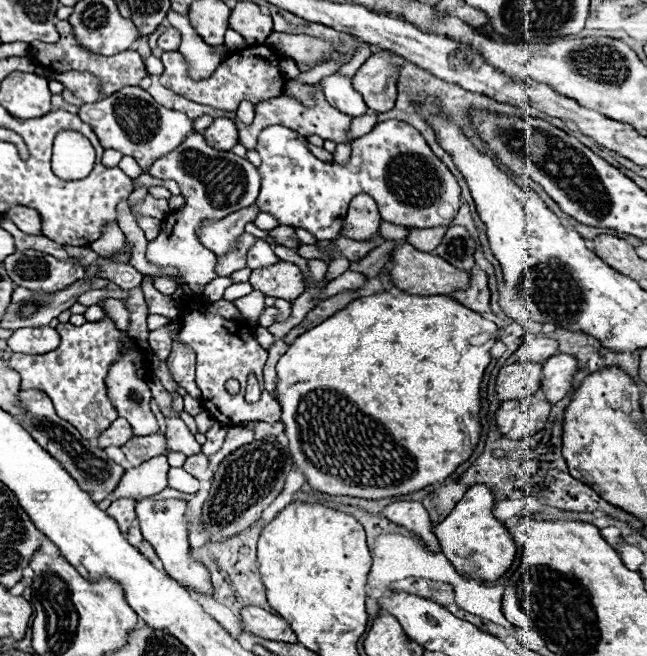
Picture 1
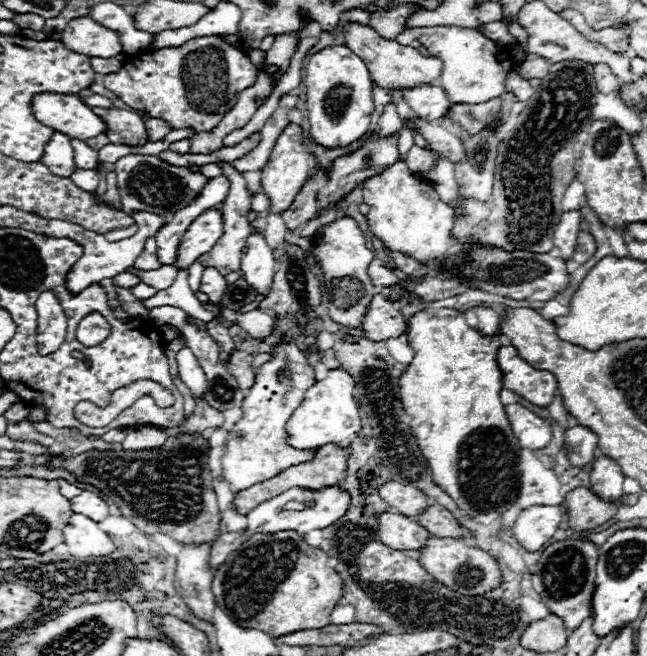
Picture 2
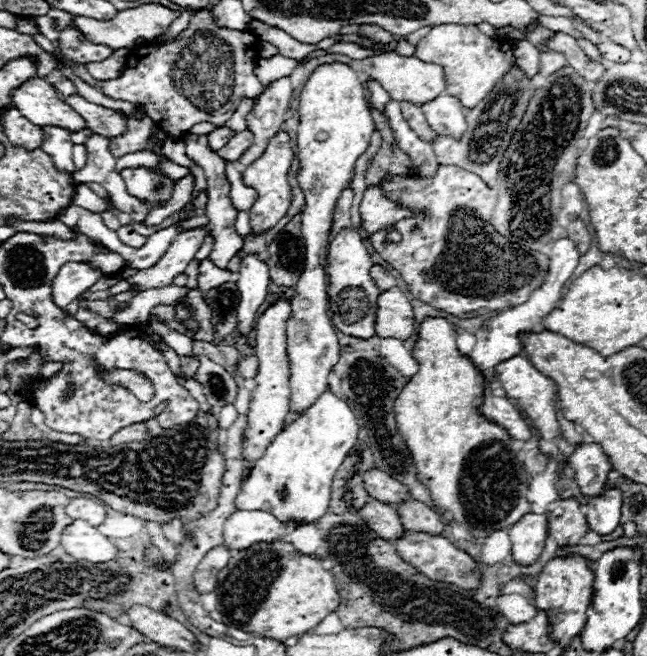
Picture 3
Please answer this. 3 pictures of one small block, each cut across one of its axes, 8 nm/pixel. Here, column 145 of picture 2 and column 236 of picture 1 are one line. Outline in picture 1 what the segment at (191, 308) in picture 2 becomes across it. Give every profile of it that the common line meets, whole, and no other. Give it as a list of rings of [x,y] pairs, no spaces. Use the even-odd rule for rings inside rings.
[[[254,290],[252,294],[234,300],[234,304],[238,306],[238,310],[244,316],[244,320],[248,320],[250,324],[256,324],[258,318],[260,318],[260,314],[264,312],[264,298],[266,296],[262,296],[262,292]]]

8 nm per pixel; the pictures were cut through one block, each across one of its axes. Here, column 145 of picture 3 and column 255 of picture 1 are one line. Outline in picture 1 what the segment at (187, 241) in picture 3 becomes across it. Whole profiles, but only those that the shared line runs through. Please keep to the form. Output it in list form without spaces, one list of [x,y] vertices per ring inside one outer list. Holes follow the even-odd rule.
[[[280,260],[278,264],[262,270],[252,270],[250,284],[254,290],[272,296],[272,298],[284,298],[288,302],[294,302],[304,292],[304,282],[300,270]]]

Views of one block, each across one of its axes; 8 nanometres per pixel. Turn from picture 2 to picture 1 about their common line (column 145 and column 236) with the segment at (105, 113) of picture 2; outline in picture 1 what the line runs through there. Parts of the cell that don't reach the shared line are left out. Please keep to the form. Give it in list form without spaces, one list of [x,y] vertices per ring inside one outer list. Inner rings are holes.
[[[216,118],[204,132],[208,146],[214,150],[232,150],[238,144],[238,128],[230,118]]]

